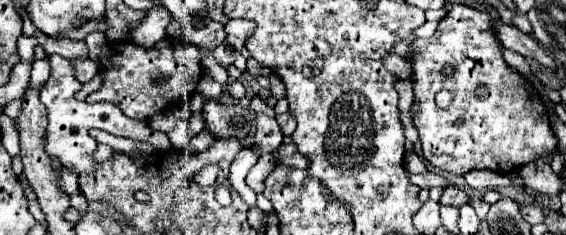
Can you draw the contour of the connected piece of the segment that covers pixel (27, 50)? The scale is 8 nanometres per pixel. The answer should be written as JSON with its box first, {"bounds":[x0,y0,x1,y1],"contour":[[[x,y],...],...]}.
{"bounds":[17,36,37,64],"contour":[[[25,36],[19,38],[19,42],[17,42],[17,46],[19,46],[19,58],[23,62],[29,62],[29,64],[35,62],[35,54],[33,54],[33,46],[35,44],[37,44],[35,38],[25,38]]]}

